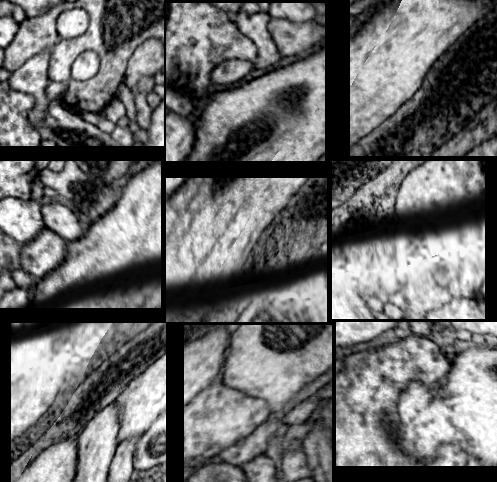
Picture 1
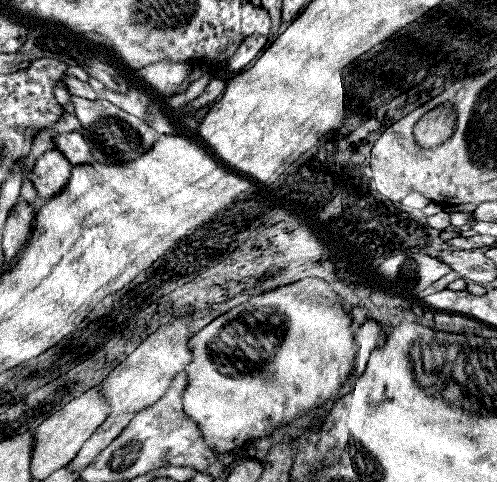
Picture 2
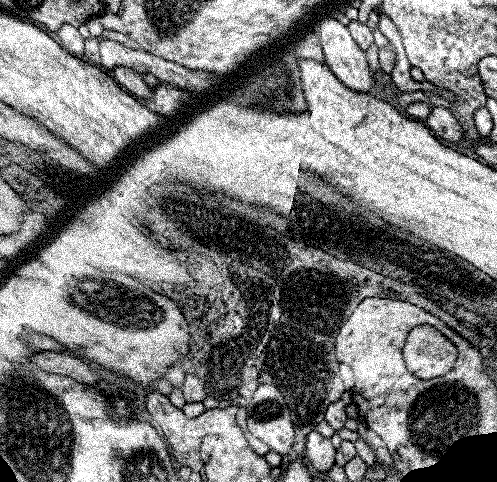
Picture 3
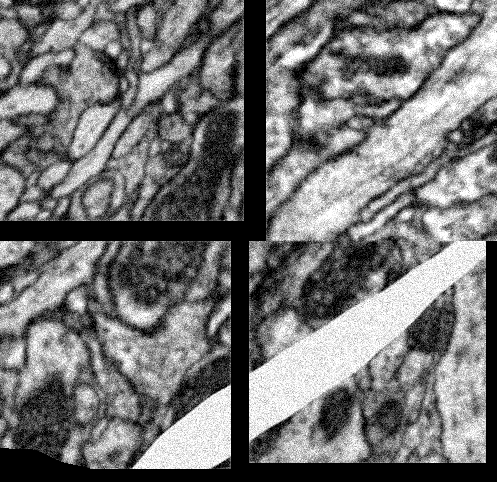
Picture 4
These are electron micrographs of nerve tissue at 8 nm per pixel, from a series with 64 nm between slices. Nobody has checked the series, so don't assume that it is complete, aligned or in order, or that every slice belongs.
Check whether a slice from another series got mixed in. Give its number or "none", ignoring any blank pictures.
4

